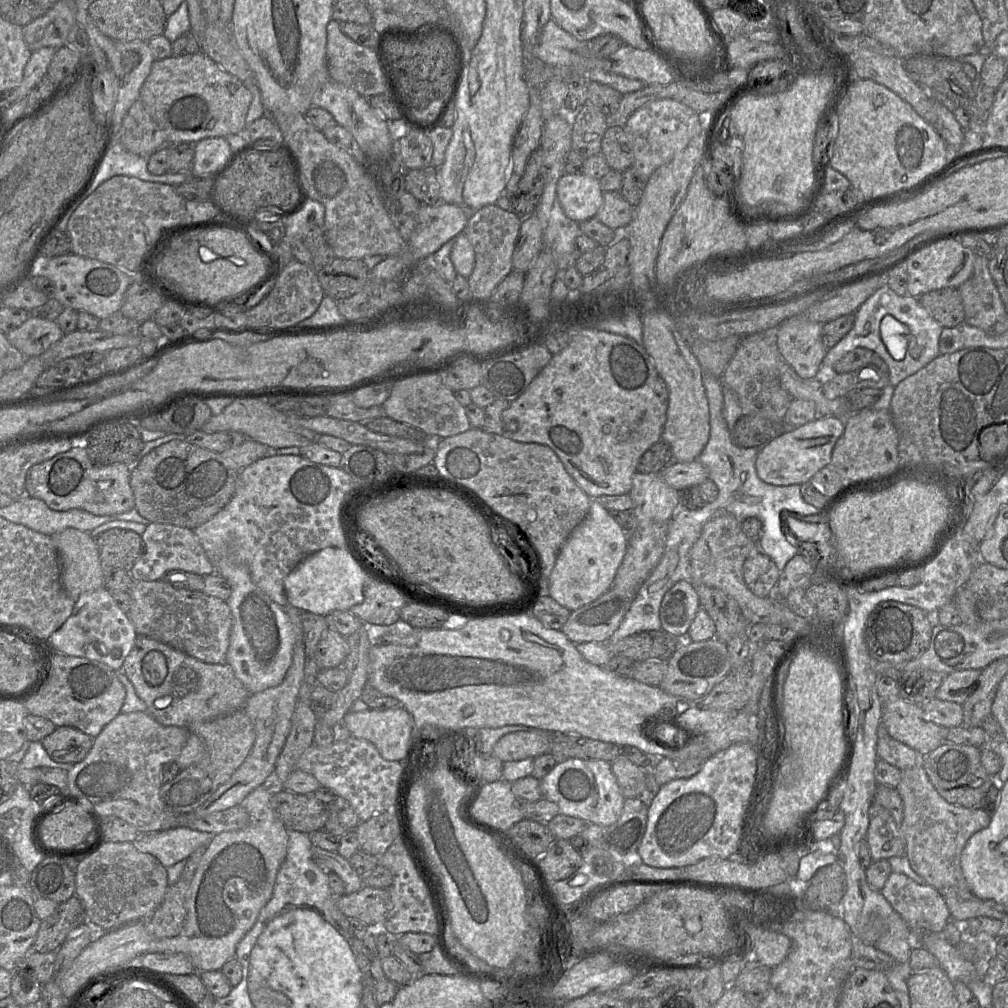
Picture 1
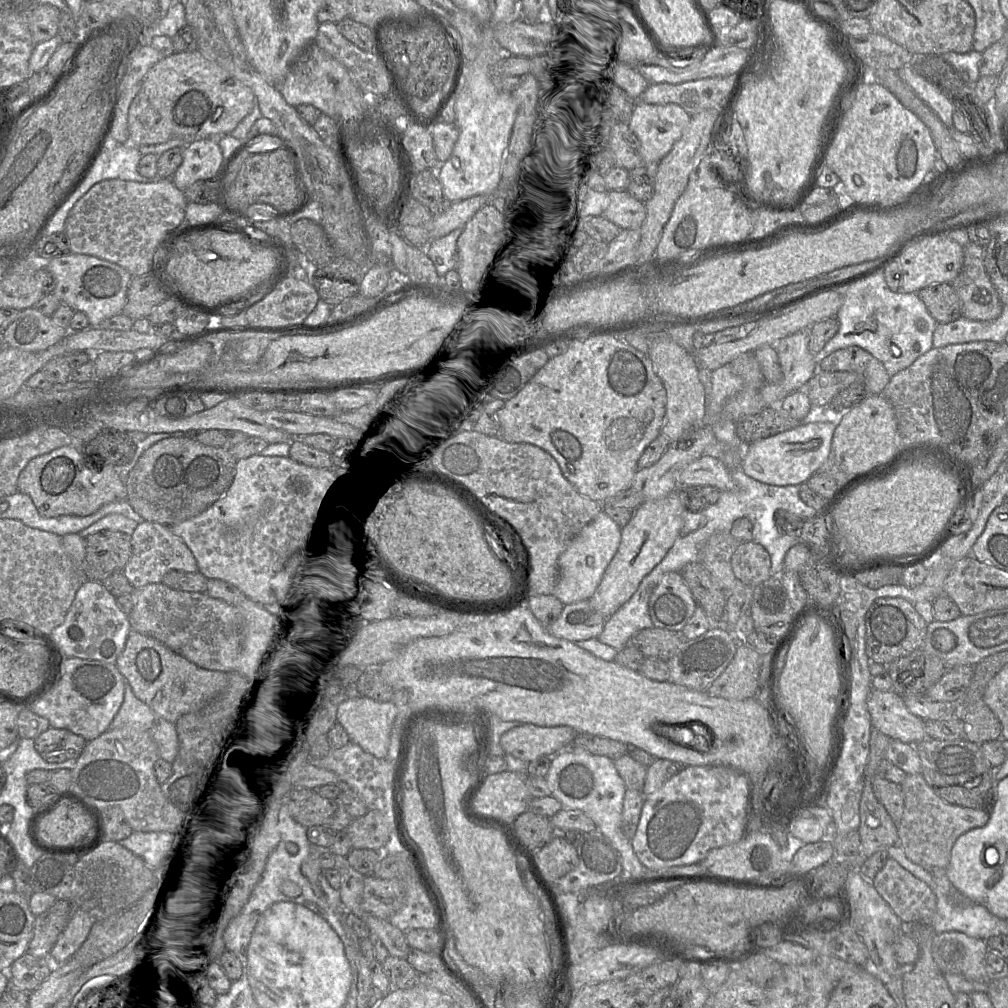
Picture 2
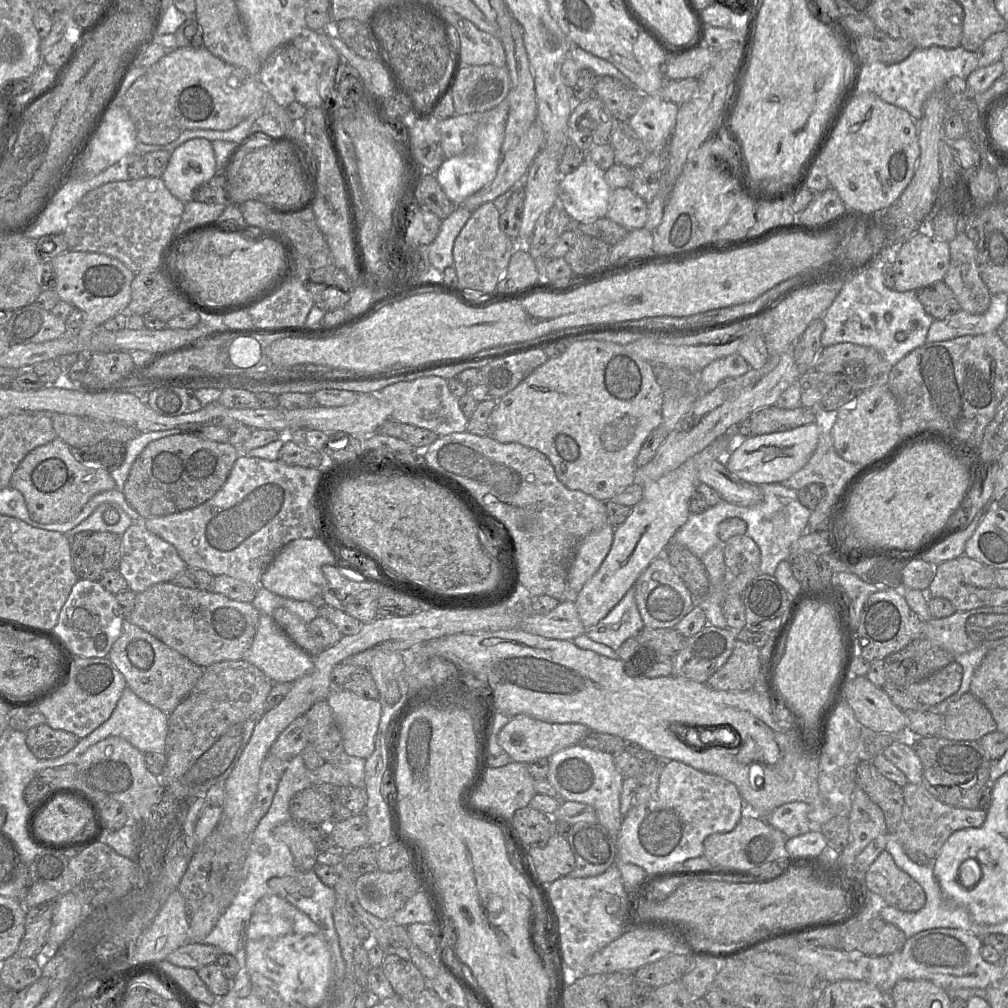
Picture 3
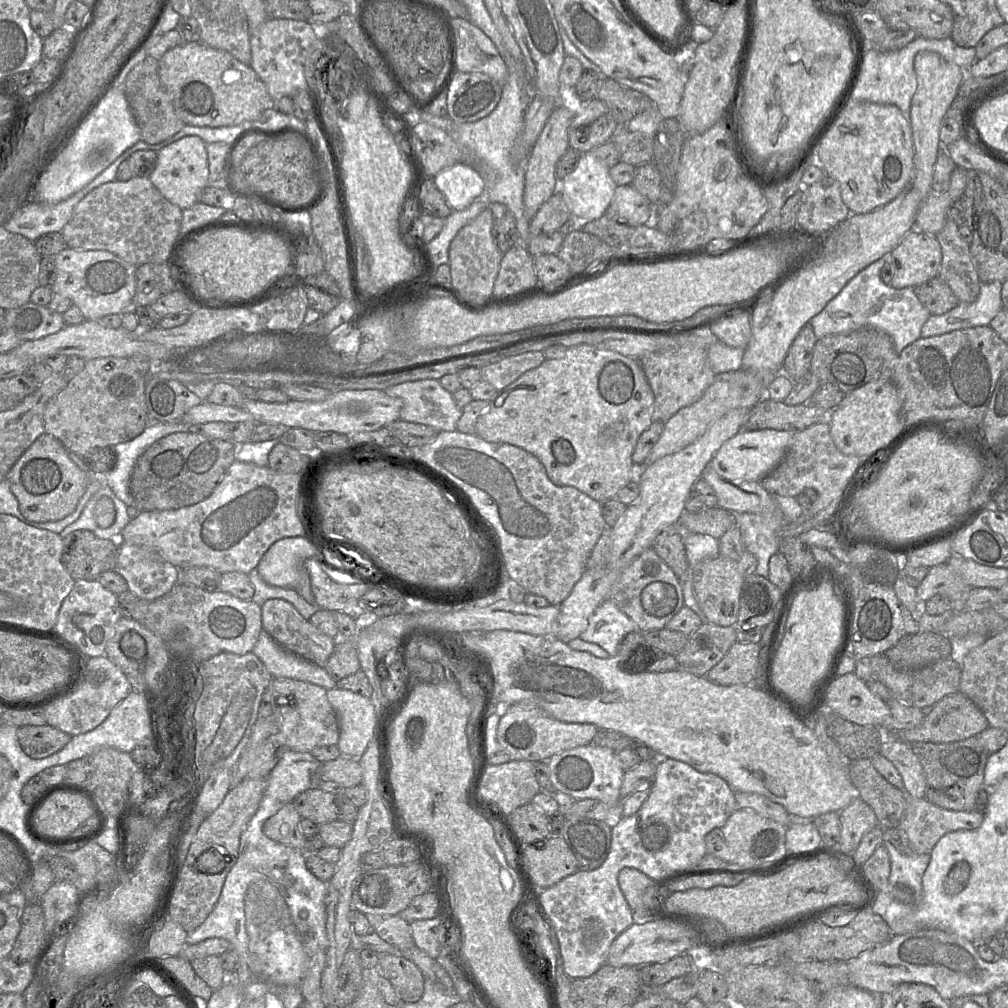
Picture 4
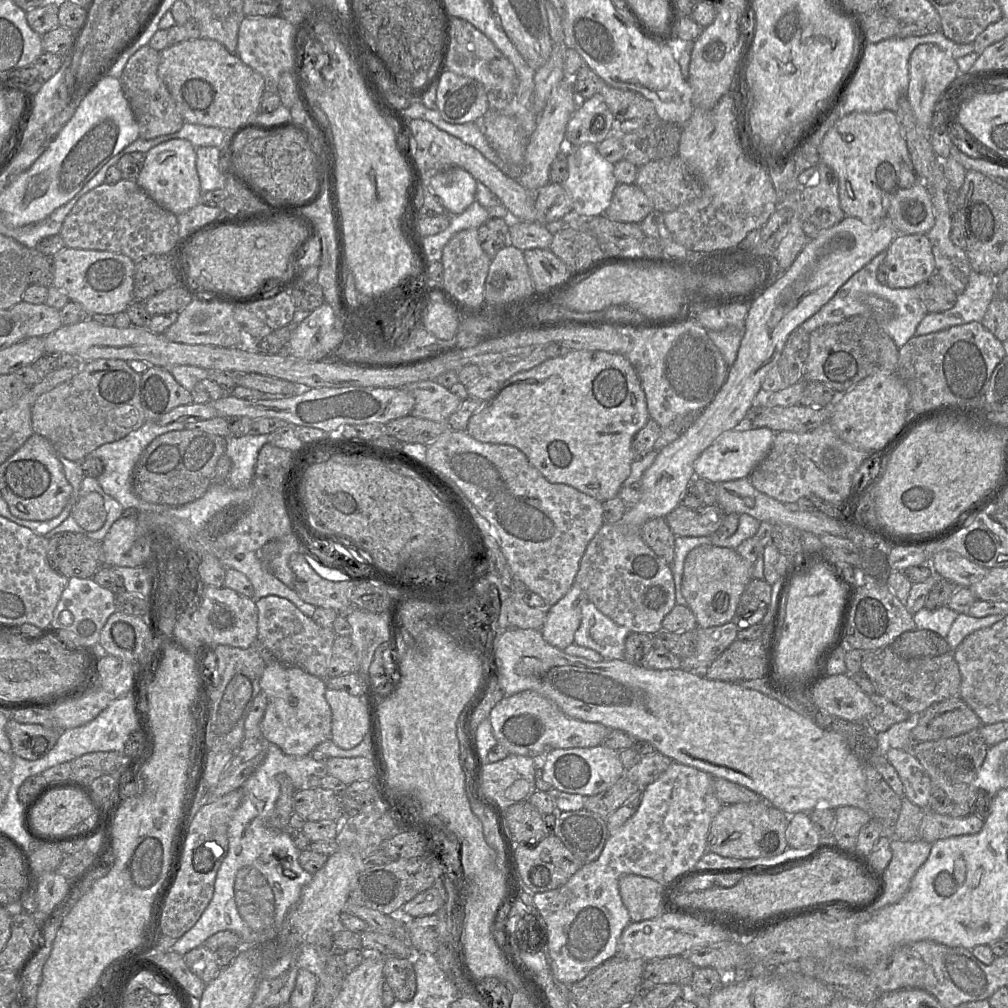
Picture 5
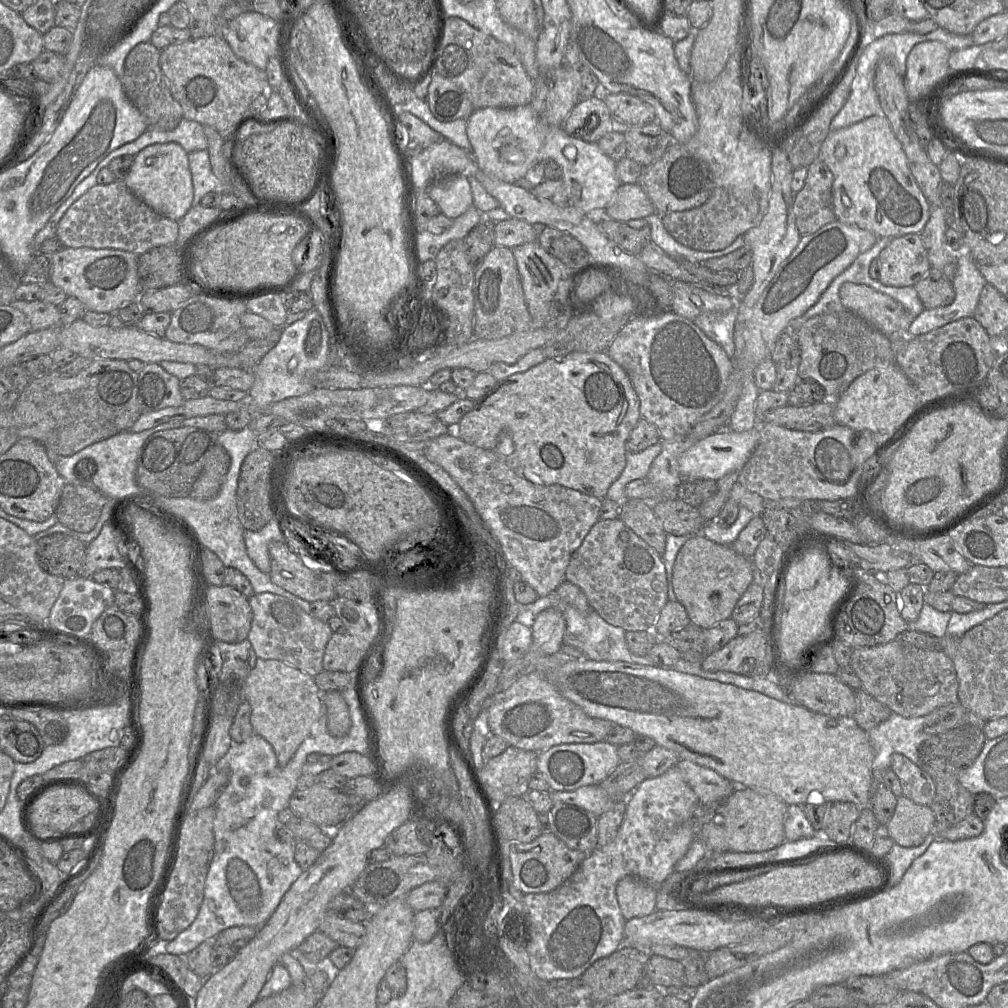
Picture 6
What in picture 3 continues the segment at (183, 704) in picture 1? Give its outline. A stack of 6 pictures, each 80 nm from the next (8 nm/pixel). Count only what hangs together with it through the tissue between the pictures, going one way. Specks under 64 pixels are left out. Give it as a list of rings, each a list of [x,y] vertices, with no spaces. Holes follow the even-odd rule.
[[[128,618],[124,619],[121,636],[113,644],[108,659],[123,674],[127,686],[137,696],[167,714],[189,695],[205,668],[194,664]]]

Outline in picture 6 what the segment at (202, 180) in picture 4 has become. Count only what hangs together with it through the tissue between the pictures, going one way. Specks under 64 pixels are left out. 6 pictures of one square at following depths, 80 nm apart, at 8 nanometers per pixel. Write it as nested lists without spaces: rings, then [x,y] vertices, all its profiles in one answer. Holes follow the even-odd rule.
[[[175,142],[153,144],[142,149],[135,155],[123,181],[153,211],[171,220],[179,221],[192,207],[194,190],[188,153]]]

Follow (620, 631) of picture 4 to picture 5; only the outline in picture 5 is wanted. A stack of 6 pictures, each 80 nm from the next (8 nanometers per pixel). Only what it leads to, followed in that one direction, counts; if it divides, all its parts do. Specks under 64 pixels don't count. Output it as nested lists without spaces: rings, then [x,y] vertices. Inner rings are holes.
[[[586,602],[582,606],[581,612],[581,623],[575,632],[573,643],[595,650],[601,655],[603,660],[624,660],[625,640],[631,631],[625,626],[616,624],[613,620],[600,612],[591,602]]]

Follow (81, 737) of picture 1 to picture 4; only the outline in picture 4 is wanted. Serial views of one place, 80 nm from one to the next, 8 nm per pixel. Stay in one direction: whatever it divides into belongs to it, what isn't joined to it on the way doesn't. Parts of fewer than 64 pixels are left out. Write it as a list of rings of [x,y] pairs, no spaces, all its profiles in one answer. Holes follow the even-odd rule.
[[[46,724],[19,727],[17,738],[27,756],[32,759],[43,759],[60,751],[72,736]]]

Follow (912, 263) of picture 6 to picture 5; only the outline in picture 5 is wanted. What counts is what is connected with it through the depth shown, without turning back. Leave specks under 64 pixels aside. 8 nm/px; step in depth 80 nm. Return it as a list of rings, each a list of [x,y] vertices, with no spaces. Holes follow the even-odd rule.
[[[924,234],[897,235],[886,250],[883,264],[888,268],[885,285],[892,289],[914,288],[936,271],[931,242]]]

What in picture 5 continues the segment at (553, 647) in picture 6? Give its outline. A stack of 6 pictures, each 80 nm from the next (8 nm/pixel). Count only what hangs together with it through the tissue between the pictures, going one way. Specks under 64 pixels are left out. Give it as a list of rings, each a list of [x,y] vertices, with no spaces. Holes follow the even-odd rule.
[[[574,582],[568,593],[548,608],[545,622],[540,629],[544,640],[561,650],[572,644],[581,623],[581,608],[586,602],[590,601]]]

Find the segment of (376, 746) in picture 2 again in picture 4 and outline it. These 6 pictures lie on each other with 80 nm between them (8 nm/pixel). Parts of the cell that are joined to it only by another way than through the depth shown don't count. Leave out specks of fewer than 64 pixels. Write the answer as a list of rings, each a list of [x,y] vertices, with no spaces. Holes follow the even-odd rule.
[[[329,689],[326,696],[332,705],[339,722],[339,740],[337,743],[341,753],[361,757],[370,741],[375,737],[379,715],[376,716],[376,710],[372,701],[360,694],[346,689]]]

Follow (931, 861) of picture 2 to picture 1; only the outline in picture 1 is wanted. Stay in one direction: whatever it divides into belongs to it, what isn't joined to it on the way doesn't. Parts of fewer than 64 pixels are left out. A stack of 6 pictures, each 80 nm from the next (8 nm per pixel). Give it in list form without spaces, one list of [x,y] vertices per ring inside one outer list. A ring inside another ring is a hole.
[[[920,763],[901,772],[901,780],[896,787],[903,801],[899,829],[906,841],[910,867],[940,894],[943,889],[955,889],[962,898],[970,899],[974,895],[961,869],[961,854],[968,839],[988,827],[991,816],[982,808],[965,808],[948,803],[938,794]]]

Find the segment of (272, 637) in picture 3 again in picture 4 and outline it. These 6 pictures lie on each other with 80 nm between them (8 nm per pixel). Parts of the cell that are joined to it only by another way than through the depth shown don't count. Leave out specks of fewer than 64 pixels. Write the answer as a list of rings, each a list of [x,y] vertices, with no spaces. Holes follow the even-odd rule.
[[[263,629],[252,652],[263,662],[272,677],[306,681],[326,690],[336,688],[336,681],[324,667],[287,651]]]

